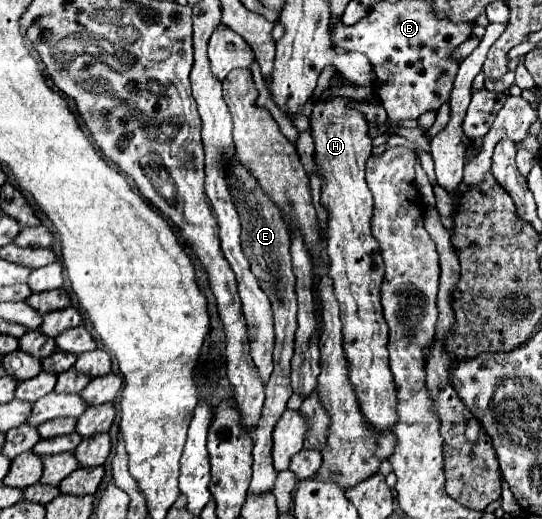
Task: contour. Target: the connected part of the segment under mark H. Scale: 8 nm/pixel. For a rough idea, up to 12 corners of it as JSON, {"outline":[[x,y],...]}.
{"outline":[[313,107],[329,277],[359,411],[391,431],[397,385],[371,235],[369,125]]}

